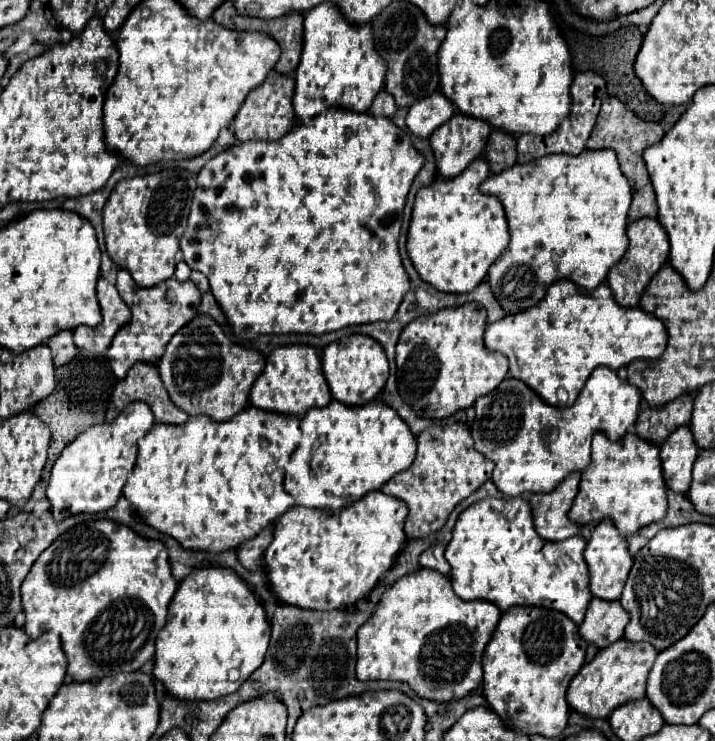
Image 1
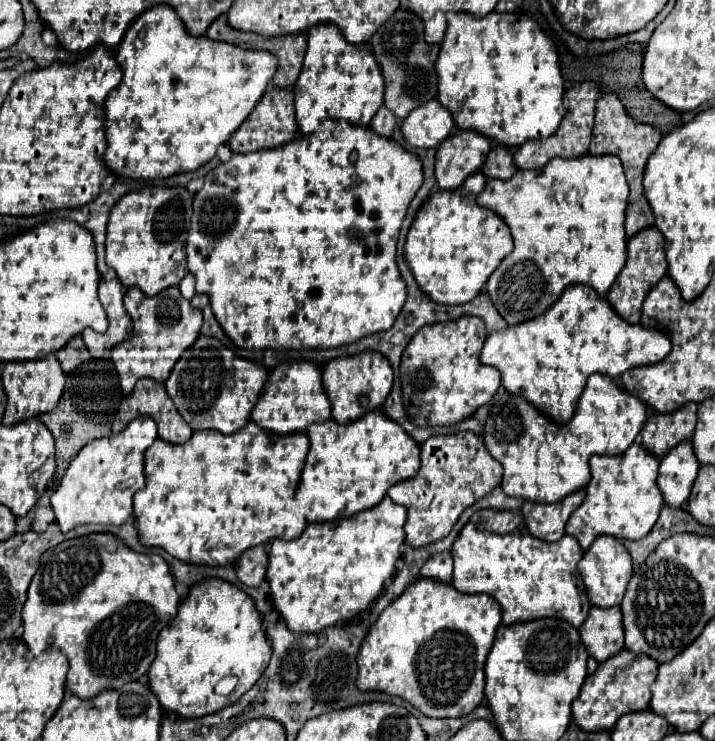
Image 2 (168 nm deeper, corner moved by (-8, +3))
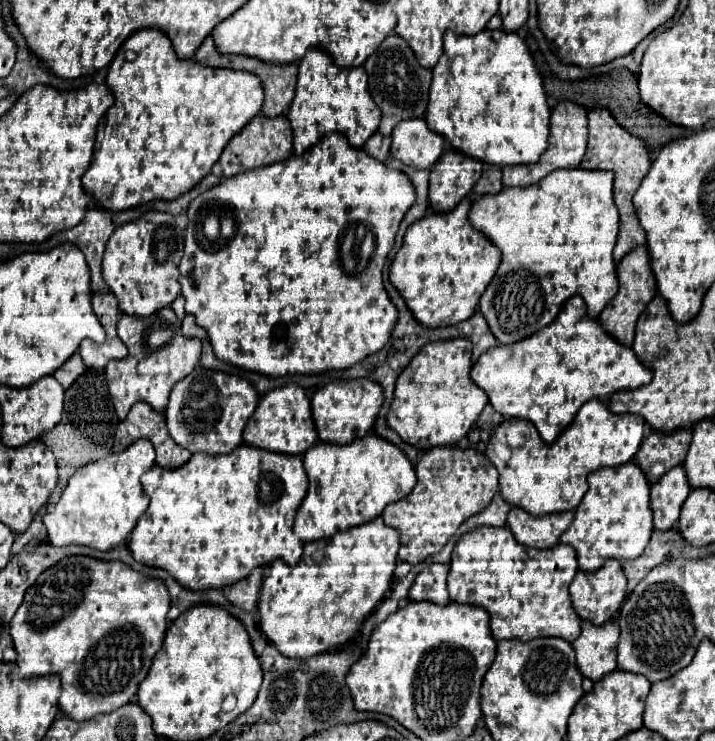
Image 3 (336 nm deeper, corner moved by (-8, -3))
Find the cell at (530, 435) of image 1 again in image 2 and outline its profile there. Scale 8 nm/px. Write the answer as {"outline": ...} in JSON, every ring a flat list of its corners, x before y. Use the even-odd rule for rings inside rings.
{"outline":[[600,373,588,379,584,395,568,423,556,425,556,421,550,421,528,399,522,399,522,395,508,395,508,391,500,389,496,397,484,425,484,443,490,455,504,467,504,493,536,503,556,503,586,487,590,481,588,459,596,453,624,453,646,421,646,405,634,395,628,395,628,391,620,391,614,379]]}

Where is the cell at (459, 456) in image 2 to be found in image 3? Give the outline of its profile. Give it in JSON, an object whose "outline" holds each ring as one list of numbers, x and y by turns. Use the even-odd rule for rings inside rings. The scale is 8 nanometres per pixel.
{"outline":[[428,449,416,463,416,477,418,483,412,493,404,501,390,503,382,513,384,523,400,533,398,559,410,565,416,565,426,557,438,553,456,533,456,529,468,517,480,513,498,491,496,467,484,457,484,453,474,449]]}

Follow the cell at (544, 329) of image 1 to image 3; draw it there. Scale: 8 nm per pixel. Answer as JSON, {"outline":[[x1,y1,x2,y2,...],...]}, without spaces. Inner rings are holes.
{"outline":[[582,297,566,301,558,317,534,337,516,345,496,345,482,353,472,365,470,379,484,389,490,405,504,417,528,419,536,425,540,439,552,443,572,423,578,409,588,399,602,399,616,389,638,389,652,381,646,369,630,347,612,341,598,321,586,315]]}

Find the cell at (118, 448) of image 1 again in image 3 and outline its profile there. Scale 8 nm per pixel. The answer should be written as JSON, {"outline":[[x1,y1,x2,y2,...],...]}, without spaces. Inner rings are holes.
{"outline":[[136,441,122,453,80,467,68,481,64,495,52,513,42,517,48,543,56,547,86,545,98,551,110,551,126,543,138,519,148,509,148,497,142,493,140,477,154,465,154,449,148,441]]}

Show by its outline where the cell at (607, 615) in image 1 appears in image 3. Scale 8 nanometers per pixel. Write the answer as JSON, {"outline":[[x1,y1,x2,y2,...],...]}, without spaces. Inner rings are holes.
{"outline":[[582,621,582,633,572,643,580,673,594,683,612,673,616,669,616,641,618,625,614,621,608,621,600,627]]}

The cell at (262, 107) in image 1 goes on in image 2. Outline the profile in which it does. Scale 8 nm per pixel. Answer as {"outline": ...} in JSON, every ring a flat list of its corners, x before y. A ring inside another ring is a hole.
{"outline":[[268,87,268,91,262,95,254,111,248,115,248,119,238,127,238,131,230,137,228,145,236,153,250,153,260,151,266,147,278,147,298,137,298,123,296,123,296,111,294,111,294,91,292,89,280,89,280,87]]}

